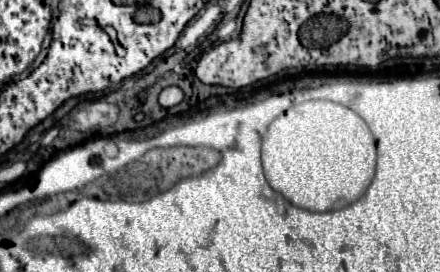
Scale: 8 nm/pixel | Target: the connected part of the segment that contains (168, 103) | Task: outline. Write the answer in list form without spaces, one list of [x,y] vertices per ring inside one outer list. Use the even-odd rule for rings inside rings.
[[[166,87],[162,93],[160,93],[160,105],[164,109],[170,109],[174,105],[178,105],[180,101],[184,99],[184,93],[180,87]]]

